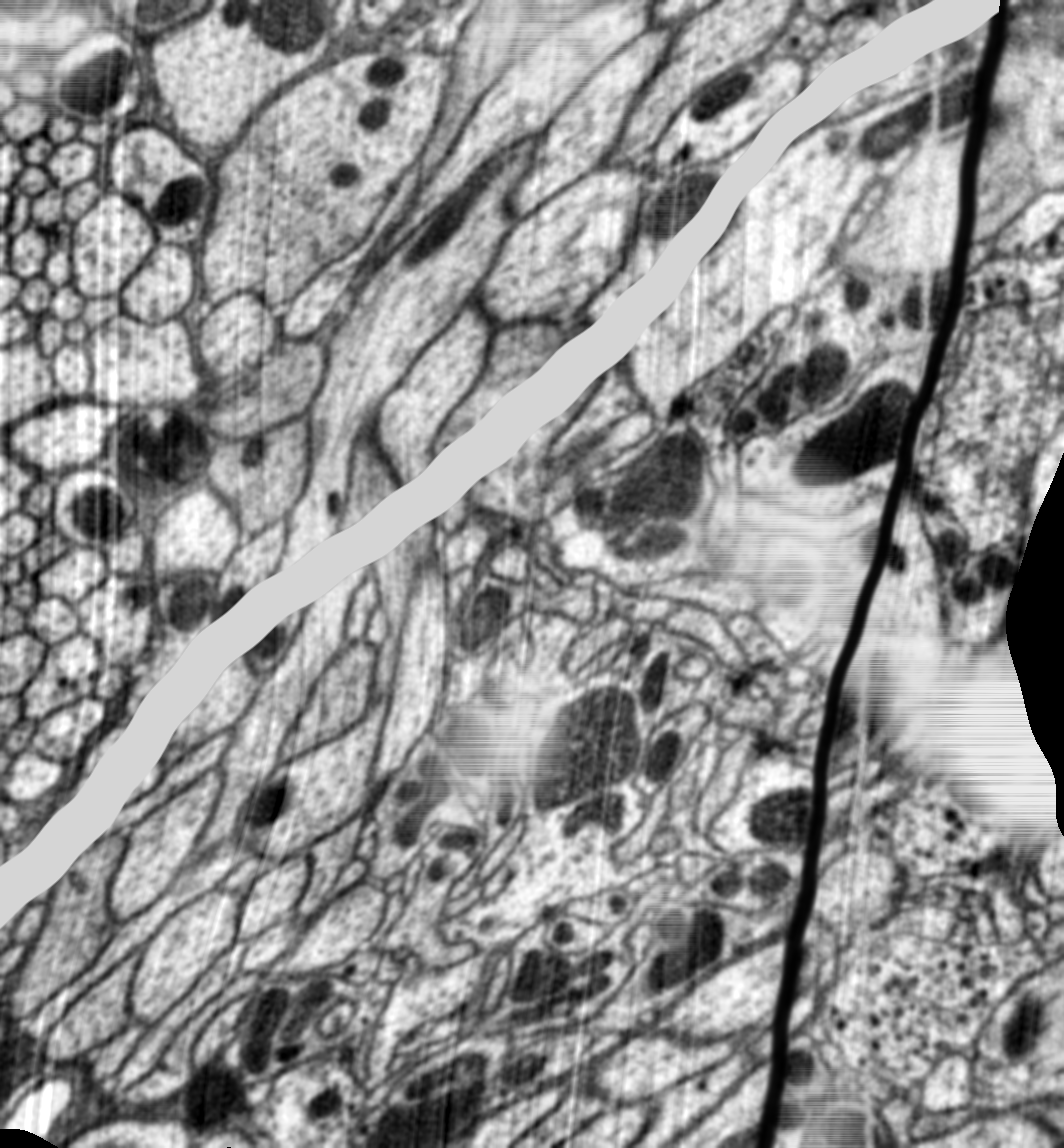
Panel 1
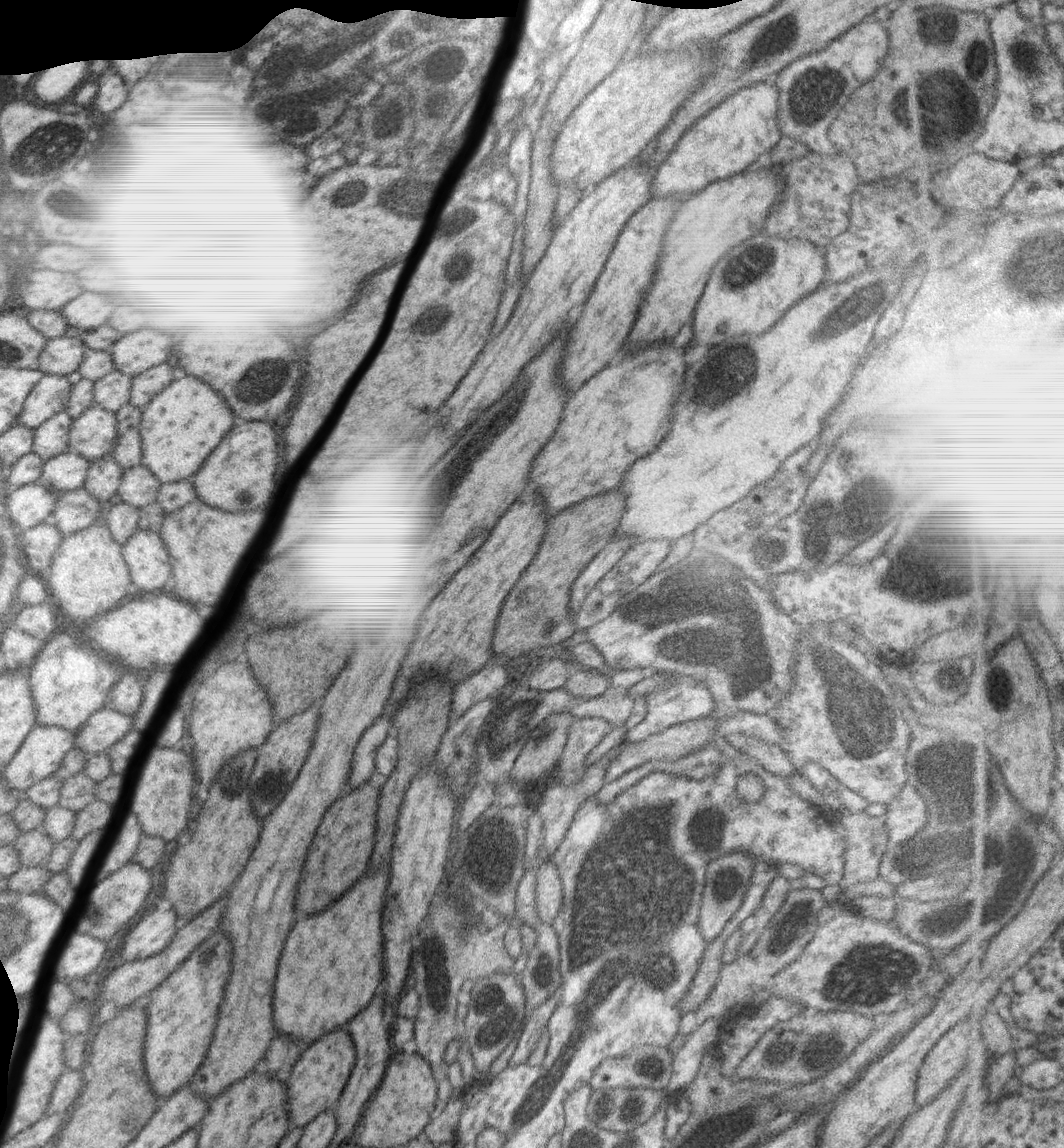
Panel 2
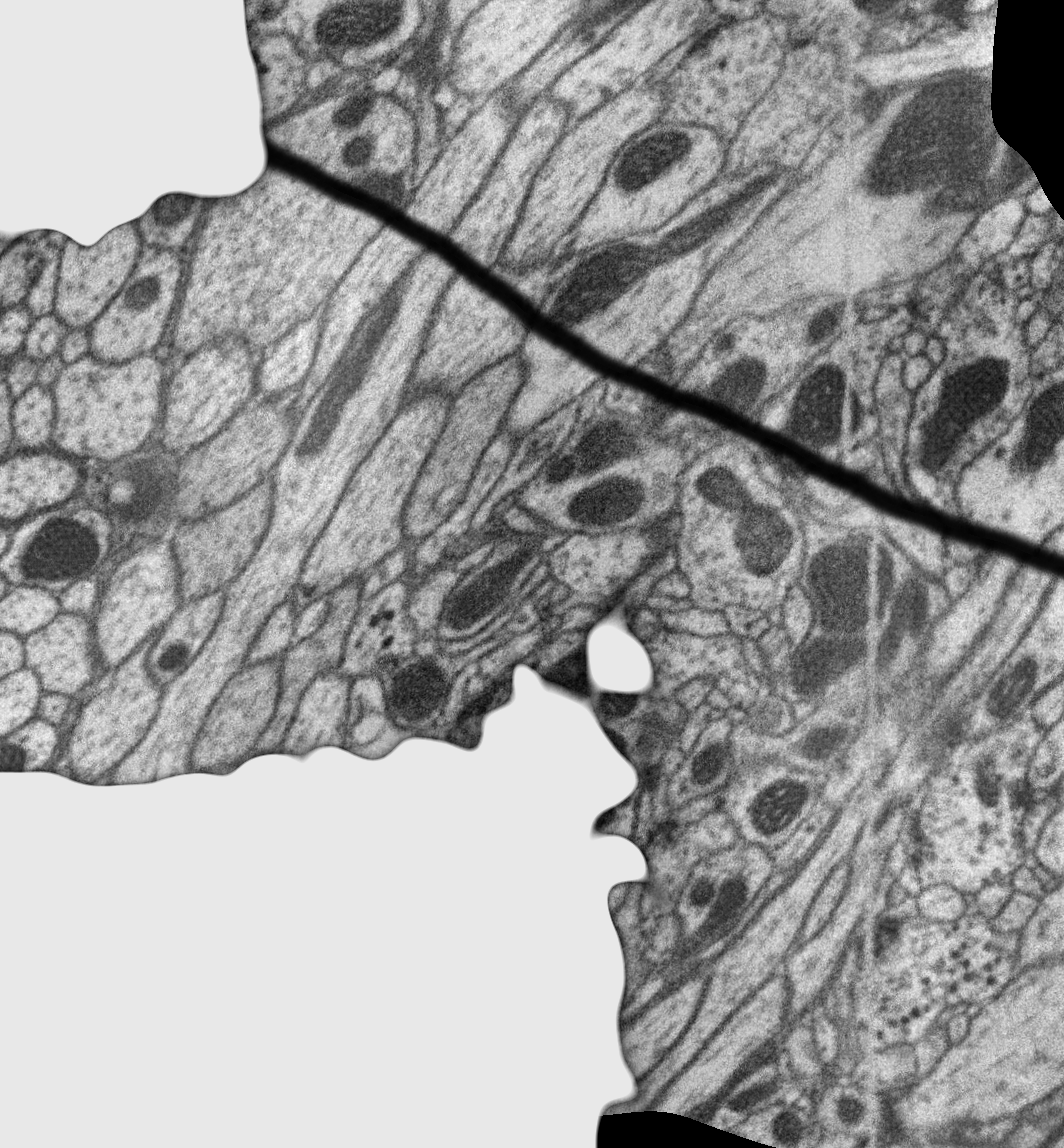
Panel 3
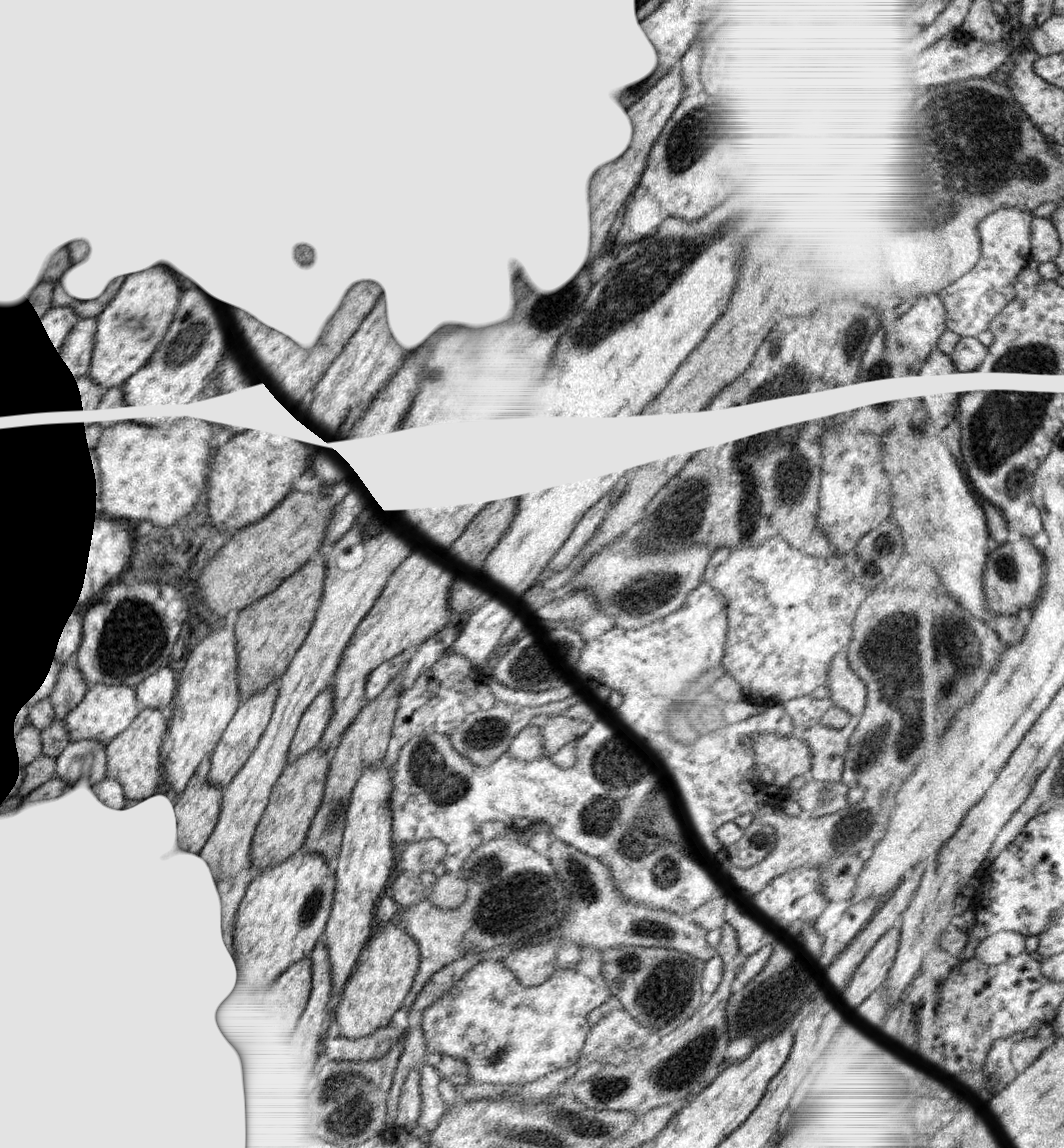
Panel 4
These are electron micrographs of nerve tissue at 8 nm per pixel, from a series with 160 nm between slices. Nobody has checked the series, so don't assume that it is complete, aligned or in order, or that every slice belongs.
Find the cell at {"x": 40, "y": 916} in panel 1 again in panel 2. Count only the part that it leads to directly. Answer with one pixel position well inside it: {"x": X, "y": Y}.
{"x": 64, "y": 1095}

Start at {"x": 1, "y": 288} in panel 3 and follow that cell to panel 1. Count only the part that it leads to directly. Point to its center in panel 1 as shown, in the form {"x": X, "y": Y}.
{"x": 29, "y": 252}

